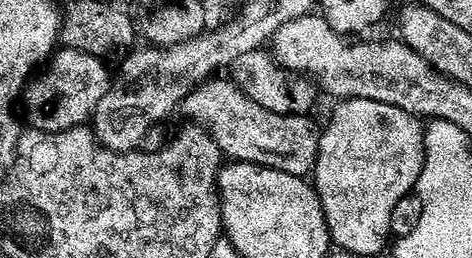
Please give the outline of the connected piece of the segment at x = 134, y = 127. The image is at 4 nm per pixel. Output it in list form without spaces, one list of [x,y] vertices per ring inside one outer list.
[[[142,44],[120,58],[121,66],[99,99],[91,118],[93,134],[103,147],[116,153],[132,153],[137,145],[164,117],[173,113],[189,84],[200,82],[201,53],[197,49],[163,49],[160,45]]]

